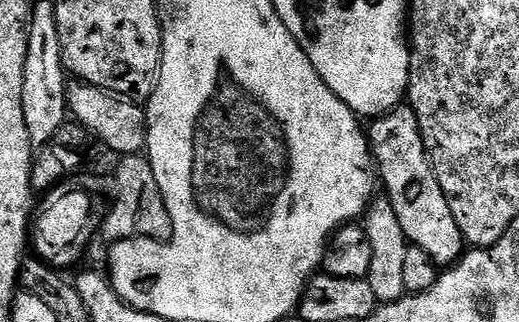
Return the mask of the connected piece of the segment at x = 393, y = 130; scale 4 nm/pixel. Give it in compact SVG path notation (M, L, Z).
M402 103L390 113L383 113L368 126L367 138L373 154L379 181L385 184L384 196L403 227L405 239L410 245L417 245L439 267L448 267L463 253L463 238L451 215L451 203L435 179L435 171L425 150L423 135L419 131L419 119L408 104Z

